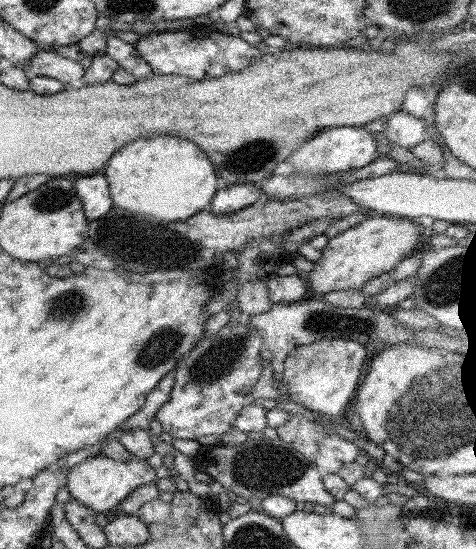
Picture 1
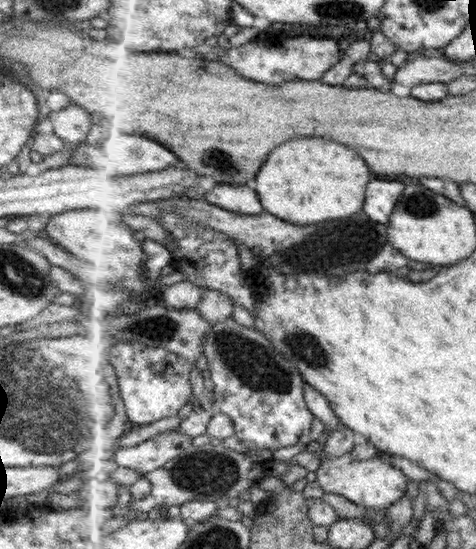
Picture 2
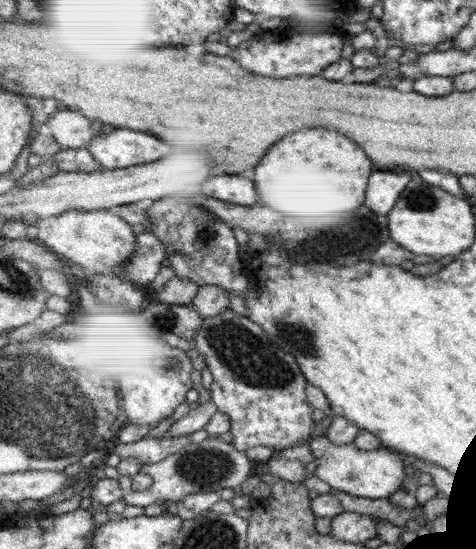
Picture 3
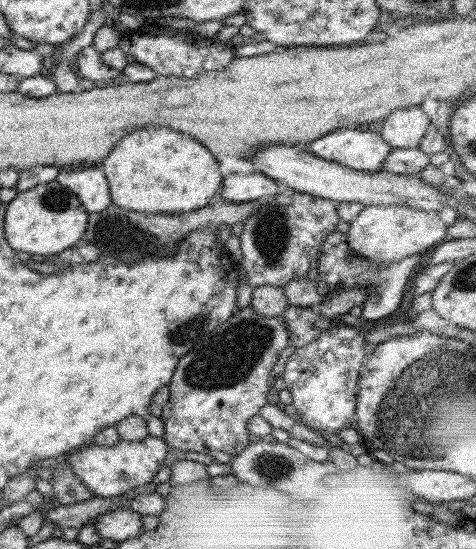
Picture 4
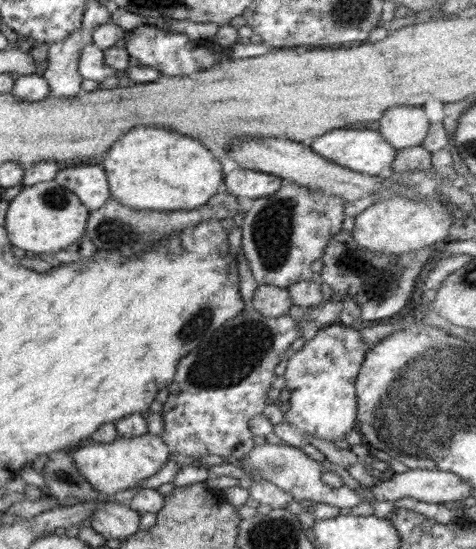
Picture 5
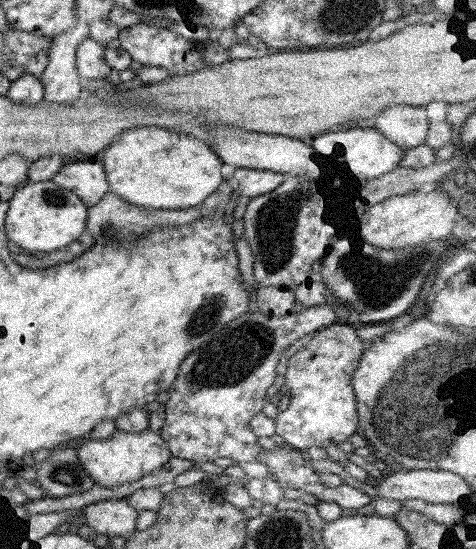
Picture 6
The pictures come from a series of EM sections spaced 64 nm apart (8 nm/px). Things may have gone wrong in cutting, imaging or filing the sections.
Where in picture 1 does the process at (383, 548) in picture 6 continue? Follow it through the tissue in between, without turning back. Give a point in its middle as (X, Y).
(328, 538)

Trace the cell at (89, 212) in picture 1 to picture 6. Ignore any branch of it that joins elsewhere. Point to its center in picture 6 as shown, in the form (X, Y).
(87, 179)

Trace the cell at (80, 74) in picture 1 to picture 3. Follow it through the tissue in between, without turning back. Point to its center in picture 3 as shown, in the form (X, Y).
(449, 64)

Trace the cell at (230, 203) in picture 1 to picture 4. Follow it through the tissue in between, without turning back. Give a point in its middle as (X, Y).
(237, 188)

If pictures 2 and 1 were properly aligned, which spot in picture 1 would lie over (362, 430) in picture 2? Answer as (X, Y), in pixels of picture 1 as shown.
(112, 424)

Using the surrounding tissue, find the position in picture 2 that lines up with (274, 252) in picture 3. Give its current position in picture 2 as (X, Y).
(273, 258)

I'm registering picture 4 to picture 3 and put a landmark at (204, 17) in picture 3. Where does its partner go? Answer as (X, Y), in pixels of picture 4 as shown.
(271, 17)

